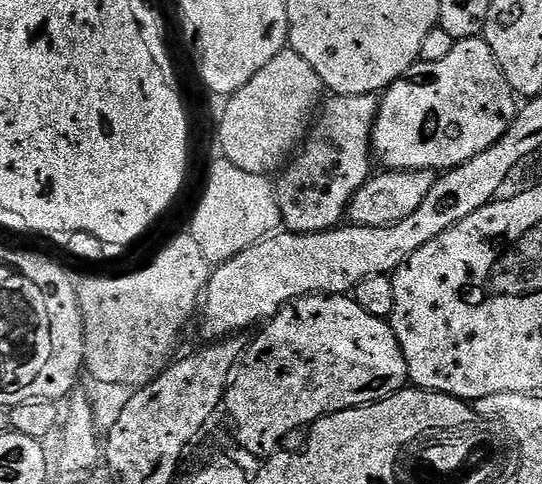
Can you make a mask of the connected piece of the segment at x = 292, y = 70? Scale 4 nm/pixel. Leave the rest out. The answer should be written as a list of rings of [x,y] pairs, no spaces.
[[[285,50],[270,58],[270,62],[266,62],[242,90],[227,97],[223,105],[224,116],[220,120],[218,137],[225,158],[247,174],[265,177],[272,174],[305,139],[310,121],[321,103],[320,92],[322,85],[318,74],[314,74],[314,66],[310,66],[302,54]]]

